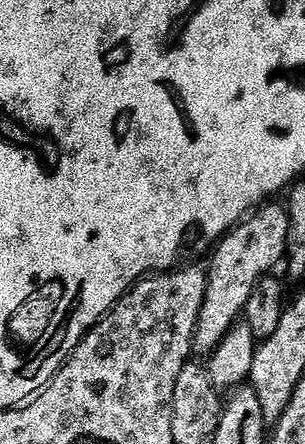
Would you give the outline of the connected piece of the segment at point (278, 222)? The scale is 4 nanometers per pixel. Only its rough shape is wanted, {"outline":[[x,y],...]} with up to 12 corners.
{"outline":[[258,206],[214,246],[193,349],[210,355],[286,258],[287,210]]}

